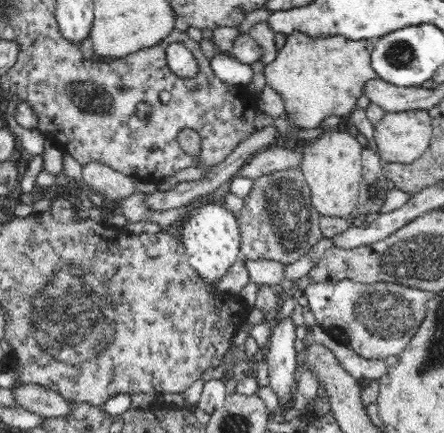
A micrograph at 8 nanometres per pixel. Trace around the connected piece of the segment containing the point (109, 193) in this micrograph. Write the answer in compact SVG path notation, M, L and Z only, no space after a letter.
M88 161L81 167L83 181L93 187L107 201L118 201L136 192L136 179L124 175L99 161Z

